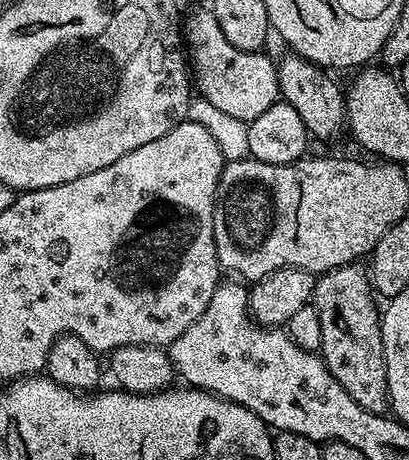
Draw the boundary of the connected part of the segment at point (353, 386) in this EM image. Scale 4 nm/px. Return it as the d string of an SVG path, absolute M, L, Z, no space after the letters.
M362 262L347 263L332 271L324 271L315 280L315 294L313 304L317 316L321 321L321 343L319 351L323 356L325 365L333 377L361 405L361 409L369 409L378 415L388 410L389 400L387 397L387 362L383 356L383 338L381 337L381 307L377 302L377 296L371 286L371 277L368 268Z

